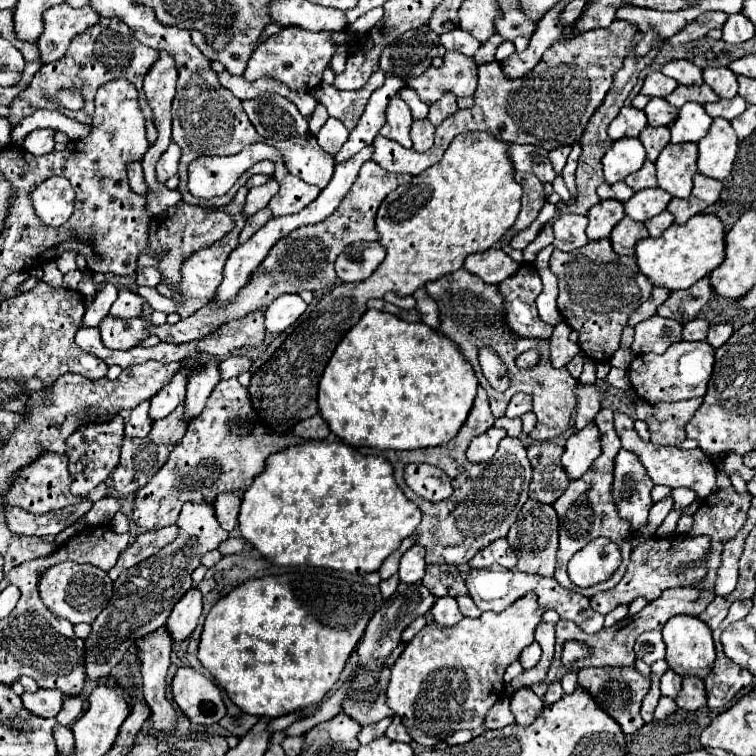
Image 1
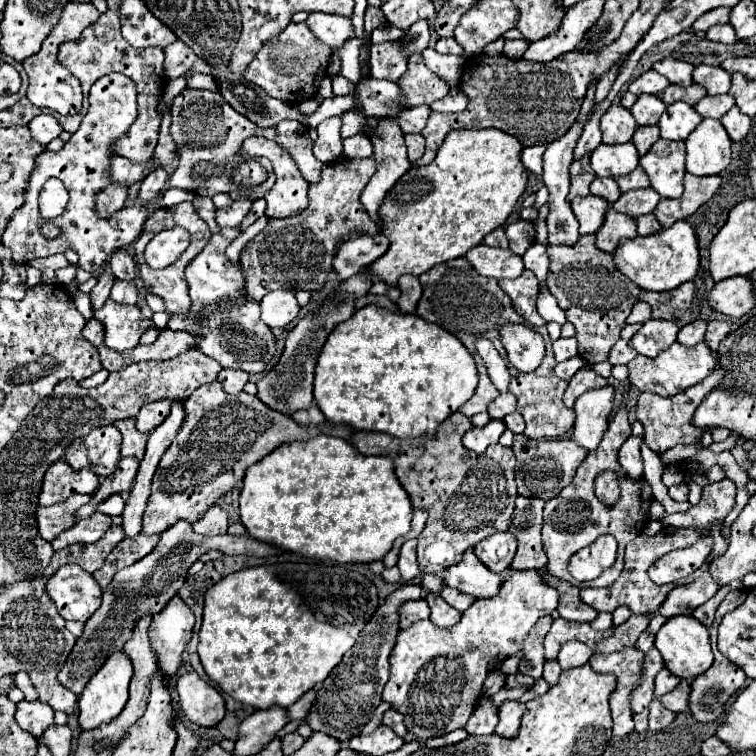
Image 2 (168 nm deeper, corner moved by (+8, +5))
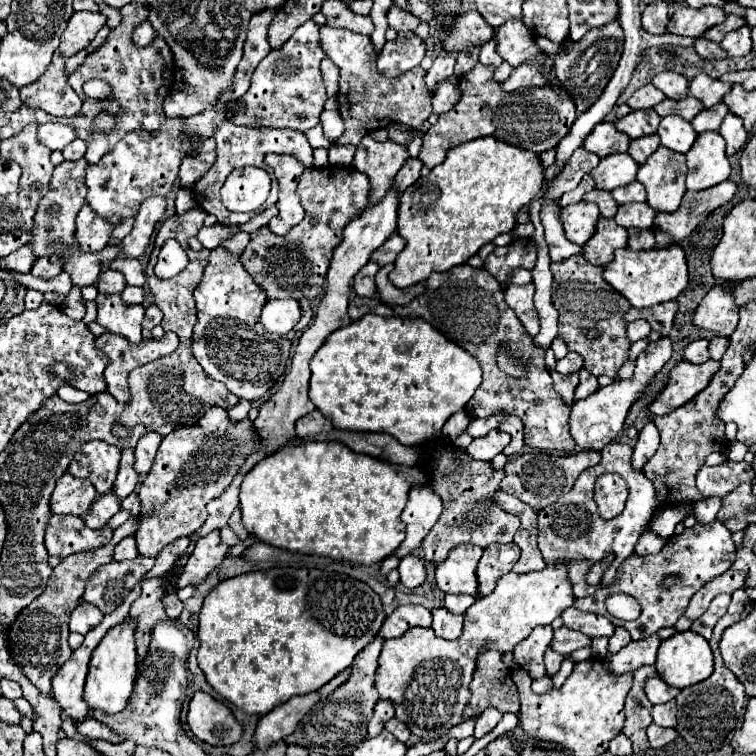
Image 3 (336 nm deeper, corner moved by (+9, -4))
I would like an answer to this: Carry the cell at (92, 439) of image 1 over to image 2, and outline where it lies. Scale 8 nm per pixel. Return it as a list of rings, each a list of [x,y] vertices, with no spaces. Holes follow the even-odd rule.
[[[106,425],[90,431],[86,437],[74,439],[64,457],[74,471],[86,467],[98,477],[108,477],[116,471],[120,461],[120,443],[120,431],[114,425]]]

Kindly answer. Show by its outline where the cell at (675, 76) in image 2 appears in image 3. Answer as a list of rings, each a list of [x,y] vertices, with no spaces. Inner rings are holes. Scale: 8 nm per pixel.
[[[665,70],[665,72],[659,72],[655,78],[653,78],[653,84],[671,100],[683,100],[687,98],[687,78],[677,74],[677,72],[671,72],[671,70]]]

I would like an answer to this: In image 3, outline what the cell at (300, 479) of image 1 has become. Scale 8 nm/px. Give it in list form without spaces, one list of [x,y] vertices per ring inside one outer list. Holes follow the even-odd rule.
[[[313,442],[301,448],[279,448],[255,464],[241,484],[239,508],[243,526],[257,540],[289,552],[317,554],[337,562],[363,566],[377,564],[391,556],[393,550],[405,540],[405,522],[401,520],[401,512],[407,506],[411,488],[409,476],[415,476],[415,480],[425,480],[421,470],[417,474],[403,472],[403,468],[357,454],[339,442]]]

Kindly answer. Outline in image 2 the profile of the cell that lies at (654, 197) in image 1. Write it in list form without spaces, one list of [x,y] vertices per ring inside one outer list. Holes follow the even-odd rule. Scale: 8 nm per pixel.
[[[648,187],[648,189],[634,189],[634,191],[626,191],[620,195],[620,199],[612,205],[616,211],[626,213],[630,217],[640,217],[640,215],[648,215],[656,209],[660,201],[660,195]]]

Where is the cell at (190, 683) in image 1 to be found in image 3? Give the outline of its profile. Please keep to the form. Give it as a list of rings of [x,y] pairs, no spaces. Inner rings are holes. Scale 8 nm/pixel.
[[[197,690],[189,702],[187,722],[199,740],[215,746],[233,744],[243,734],[243,728],[237,724],[231,710],[201,690]]]

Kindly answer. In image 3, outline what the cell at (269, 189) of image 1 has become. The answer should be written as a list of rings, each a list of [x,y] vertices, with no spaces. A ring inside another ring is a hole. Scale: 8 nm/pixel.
[[[213,224],[213,226],[203,226],[201,230],[199,230],[199,234],[197,234],[197,238],[199,238],[199,242],[205,246],[205,248],[209,248],[209,250],[213,250],[213,248],[217,248],[223,240],[229,240],[229,238],[233,238],[235,234],[237,234],[237,230],[239,230],[239,226],[237,224]]]

